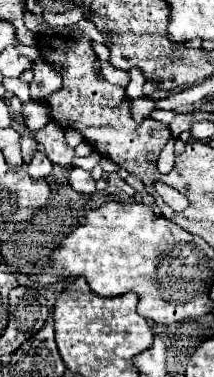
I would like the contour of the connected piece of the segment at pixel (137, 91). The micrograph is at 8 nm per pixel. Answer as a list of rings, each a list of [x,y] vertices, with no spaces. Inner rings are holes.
[[[132,67],[128,73],[130,73],[130,83],[128,83],[128,87],[126,87],[126,93],[128,93],[128,97],[130,97],[130,99],[144,97],[144,75],[142,75],[142,69],[138,69],[138,67]]]

